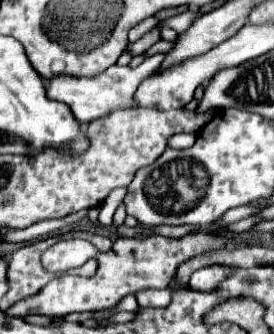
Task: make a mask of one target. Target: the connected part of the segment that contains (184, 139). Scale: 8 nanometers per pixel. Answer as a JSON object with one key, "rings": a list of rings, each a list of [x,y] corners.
{"rings":[[[179,132],[175,136],[169,138],[169,146],[171,148],[191,148],[195,142],[197,134],[189,134],[189,132]]]}

